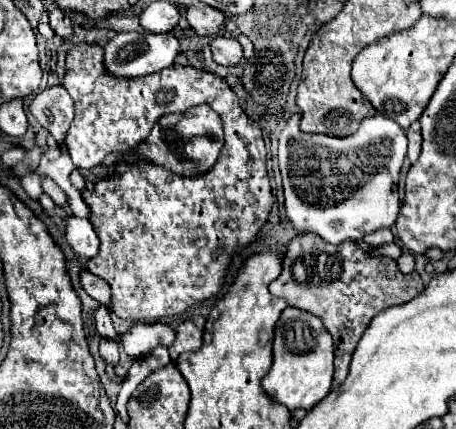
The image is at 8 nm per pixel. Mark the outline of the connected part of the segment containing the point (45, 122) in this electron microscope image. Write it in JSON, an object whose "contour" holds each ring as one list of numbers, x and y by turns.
{"contour":[[61,85,46,88,39,95,35,95,31,103,31,113,61,145,73,121,73,101,69,93,63,91]]}

